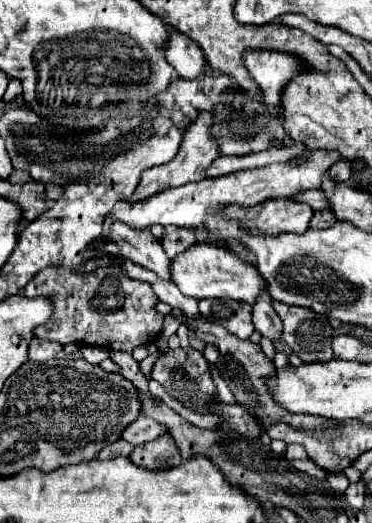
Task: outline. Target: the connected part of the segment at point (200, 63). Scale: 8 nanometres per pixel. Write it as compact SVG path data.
M165 26L165 28L169 32L169 42L167 42L167 48L165 48L167 62L177 70L179 78L194 80L201 75L218 76L217 72L207 66L201 48L191 38L187 38L181 32L171 30L169 26Z

